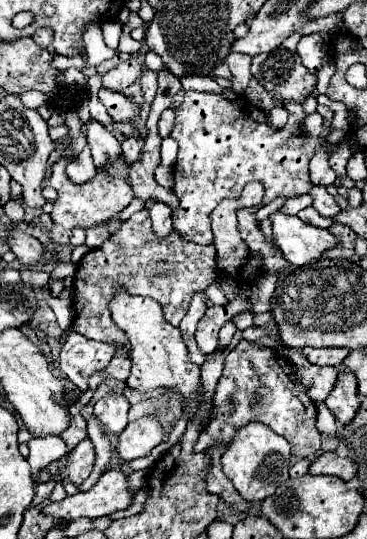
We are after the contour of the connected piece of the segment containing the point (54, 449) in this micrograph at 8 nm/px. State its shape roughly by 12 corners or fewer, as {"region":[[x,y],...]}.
{"region":[[59,436],[29,440],[33,478],[43,466],[61,458],[67,445]]}

